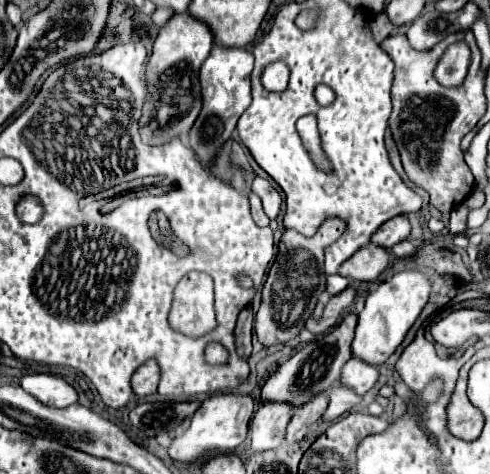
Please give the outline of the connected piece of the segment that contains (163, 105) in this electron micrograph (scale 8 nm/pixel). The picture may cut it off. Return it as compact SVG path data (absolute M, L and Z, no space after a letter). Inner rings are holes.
M190 13L172 15L160 29L146 69L148 101L144 103L140 117L140 135L150 145L162 145L172 137L184 135L194 125L202 109L198 71L210 55L212 45L214 35L210 27Z

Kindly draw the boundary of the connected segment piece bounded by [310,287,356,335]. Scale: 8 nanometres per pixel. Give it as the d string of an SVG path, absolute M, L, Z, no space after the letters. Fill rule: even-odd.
M346 287L342 293L334 295L334 297L332 297L332 299L326 303L322 319L310 325L312 333L316 333L316 335L328 333L328 331L330 331L330 329L332 329L332 327L334 327L334 325L340 321L342 313L344 313L344 311L346 311L346 309L352 305L354 297L356 297L356 289L354 289L354 287Z

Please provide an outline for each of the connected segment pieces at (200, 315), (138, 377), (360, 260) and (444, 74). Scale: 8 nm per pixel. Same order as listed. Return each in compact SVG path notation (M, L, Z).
M188 273L178 283L174 291L174 305L170 311L170 323L174 329L192 337L200 337L216 327L210 275Z
M148 361L144 365L140 365L136 369L136 373L132 375L132 389L134 389L134 395L136 397L146 397L146 395L152 395L156 393L156 387L158 387L158 379L160 379L160 369L156 367L156 361Z
M368 243L348 263L342 263L340 275L354 281L374 281L390 263L390 253L384 247Z
M464 41L452 43L438 61L434 77L444 87L460 87L468 75L470 67L470 47Z

